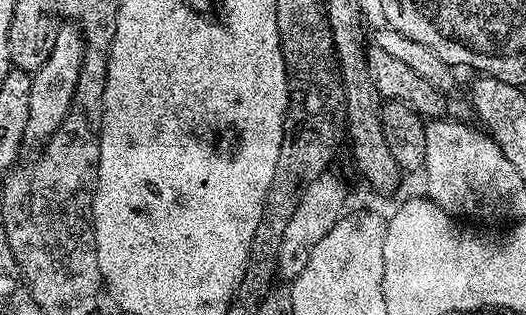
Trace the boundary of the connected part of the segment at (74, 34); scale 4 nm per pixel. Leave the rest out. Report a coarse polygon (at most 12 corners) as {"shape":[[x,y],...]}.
{"shape":[[60,24],[31,78],[24,146],[42,146],[73,103],[83,35]]}

